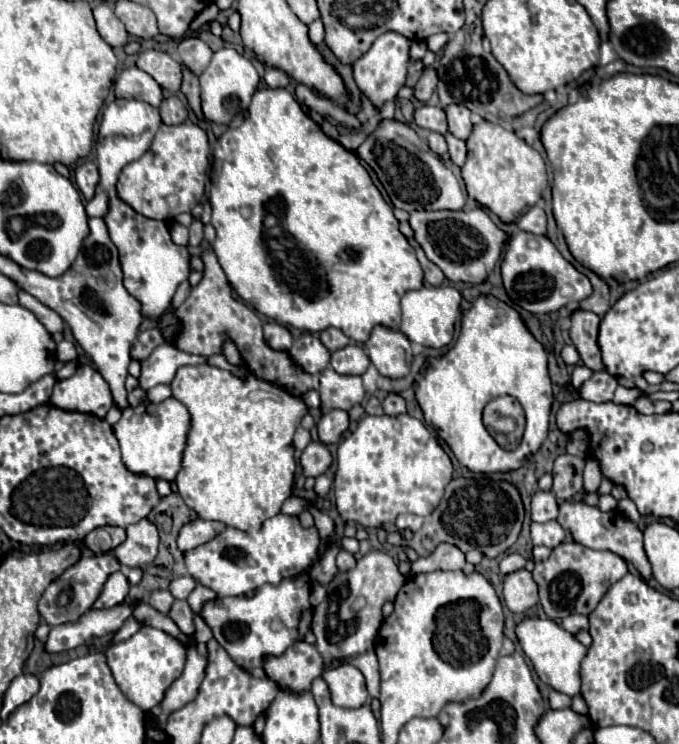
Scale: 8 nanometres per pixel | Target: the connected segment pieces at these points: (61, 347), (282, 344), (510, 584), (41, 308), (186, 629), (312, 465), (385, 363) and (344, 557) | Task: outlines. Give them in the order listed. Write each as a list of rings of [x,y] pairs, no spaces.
[[[62,340],[57,344],[56,359],[60,362],[68,362],[68,360],[76,360],[78,354],[76,354],[76,348],[74,344],[68,340]]]
[[[278,322],[264,324],[264,338],[266,338],[268,346],[276,348],[276,350],[288,350],[292,346],[292,334],[288,332],[288,328],[284,328]]]
[[[516,570],[504,576],[504,602],[512,612],[524,612],[538,604],[538,586],[528,570]]]
[[[20,290],[20,306],[28,308],[30,312],[34,312],[34,316],[46,326],[46,330],[50,334],[56,334],[56,332],[62,332],[64,330],[64,320],[52,308],[44,306],[40,300],[36,300],[34,296],[30,296],[24,290]]]
[[[176,600],[176,602],[172,604],[168,616],[176,622],[176,626],[178,626],[178,628],[188,636],[188,640],[194,644],[194,642],[196,642],[196,638],[194,638],[196,628],[194,628],[194,624],[192,624],[192,620],[194,620],[194,612],[190,610],[188,602],[186,602],[186,600]]]
[[[310,442],[306,446],[306,450],[302,452],[302,456],[300,456],[300,464],[302,464],[304,476],[314,476],[316,478],[316,476],[324,474],[330,468],[332,454],[326,448],[326,444],[322,444],[322,442]]]
[[[374,326],[368,342],[364,344],[370,362],[382,376],[402,378],[410,372],[412,346],[404,332],[386,326]]]
[[[340,550],[340,552],[338,552],[338,556],[336,556],[336,566],[338,566],[340,570],[354,568],[354,566],[356,566],[356,558],[354,558],[350,552],[346,552],[346,550]]]

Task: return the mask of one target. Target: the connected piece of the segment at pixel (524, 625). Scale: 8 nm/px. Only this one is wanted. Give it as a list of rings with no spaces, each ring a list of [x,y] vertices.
[[[534,616],[534,618],[524,618],[516,626],[516,636],[518,636],[518,642],[520,642],[524,654],[530,658],[538,678],[544,684],[548,684],[570,697],[580,692],[580,665],[582,658],[586,656],[586,648],[570,632],[566,632],[554,620],[548,620],[548,618],[542,620],[542,618]]]

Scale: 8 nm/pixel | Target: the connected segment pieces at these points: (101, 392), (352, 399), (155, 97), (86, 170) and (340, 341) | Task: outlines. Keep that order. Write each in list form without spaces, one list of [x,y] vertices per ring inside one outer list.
[[[80,364],[76,374],[58,380],[50,404],[70,412],[86,412],[104,418],[112,408],[112,394],[106,380],[88,364]]]
[[[332,368],[320,372],[320,398],[322,412],[330,412],[334,408],[350,410],[354,404],[364,400],[362,376],[344,376]]]
[[[136,66],[122,70],[122,74],[114,82],[114,94],[116,98],[134,98],[148,102],[154,108],[158,108],[162,102],[162,88],[150,74],[142,72]]]
[[[84,162],[74,170],[74,178],[76,184],[80,188],[80,192],[84,194],[86,200],[90,200],[94,196],[94,188],[98,184],[98,166],[96,162]]]
[[[326,328],[326,330],[322,330],[320,332],[320,340],[324,342],[324,346],[330,352],[334,352],[336,348],[344,348],[344,344],[350,344],[350,338],[344,336],[344,332],[338,330],[338,328]]]

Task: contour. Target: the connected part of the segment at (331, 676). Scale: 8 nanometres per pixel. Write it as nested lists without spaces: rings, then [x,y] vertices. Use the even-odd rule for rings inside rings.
[[[326,662],[322,678],[328,684],[332,702],[336,706],[358,708],[368,700],[368,690],[366,690],[364,676],[352,664],[344,662],[344,664],[338,664],[338,666],[330,666]]]

